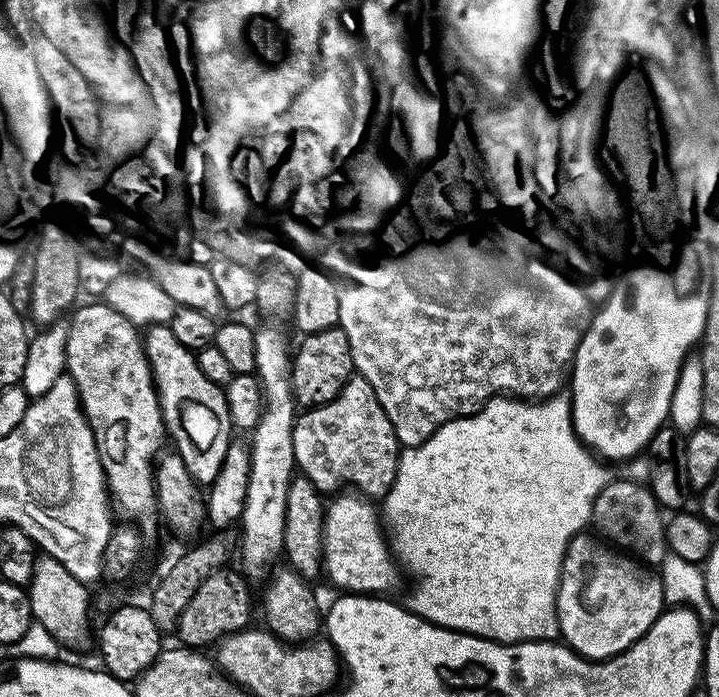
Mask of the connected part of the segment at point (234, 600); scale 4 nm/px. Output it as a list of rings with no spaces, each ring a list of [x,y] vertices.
[[[221,570],[210,574],[202,582],[177,622],[175,635],[180,635],[179,643],[193,650],[204,650],[215,645],[224,637],[249,627],[252,620],[252,592],[249,581],[239,571]]]

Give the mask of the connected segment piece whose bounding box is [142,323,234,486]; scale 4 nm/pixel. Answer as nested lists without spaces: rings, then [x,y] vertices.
[[[167,323],[151,325],[143,333],[144,353],[152,371],[156,396],[160,399],[160,413],[165,433],[176,445],[174,451],[181,456],[186,470],[196,479],[197,485],[212,485],[222,468],[223,459],[233,443],[234,425],[228,409],[225,389],[210,382],[192,352],[169,330]]]

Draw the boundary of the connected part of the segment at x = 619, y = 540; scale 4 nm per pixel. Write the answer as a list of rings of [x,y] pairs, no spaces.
[[[619,478],[609,481],[599,492],[592,507],[591,523],[605,541],[626,551],[648,566],[659,566],[668,555],[665,542],[664,516],[651,489]]]

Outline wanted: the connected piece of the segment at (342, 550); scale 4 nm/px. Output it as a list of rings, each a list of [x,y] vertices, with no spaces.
[[[340,494],[333,500],[324,513],[323,575],[344,594],[392,594],[388,592],[399,586],[402,569],[392,555],[377,505],[359,494]]]

